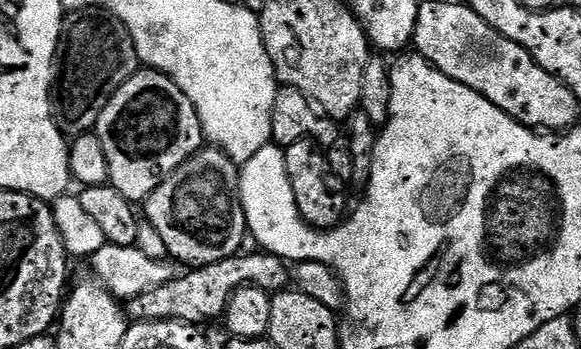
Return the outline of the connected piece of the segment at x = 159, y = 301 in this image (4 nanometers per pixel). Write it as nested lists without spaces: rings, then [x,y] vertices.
[[[256,252],[232,254],[227,260],[190,269],[189,274],[174,276],[167,284],[151,288],[139,296],[128,299],[127,314],[133,322],[187,322],[200,327],[201,322],[213,322],[222,317],[233,293],[244,286],[263,288],[270,292],[284,290],[290,285],[291,270],[284,258],[274,254]]]

